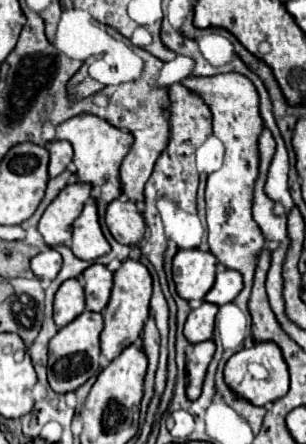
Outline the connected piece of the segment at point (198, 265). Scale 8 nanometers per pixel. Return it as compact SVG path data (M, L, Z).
M200 249L178 251L172 261L172 275L176 293L190 301L202 299L214 285L216 261L214 255Z

